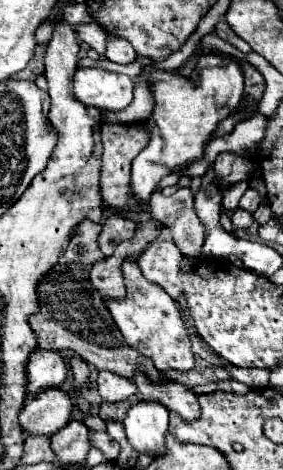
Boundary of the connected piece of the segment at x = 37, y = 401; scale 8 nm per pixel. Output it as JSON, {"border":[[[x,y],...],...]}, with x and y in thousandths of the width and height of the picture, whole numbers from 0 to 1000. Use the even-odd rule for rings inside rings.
{"border":[[[166,826],[102,847],[67,881],[67,898],[102,923],[194,923],[251,894],[258,847],[216,826]]]}

